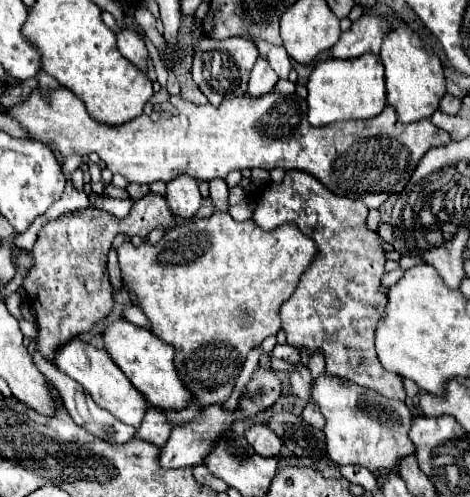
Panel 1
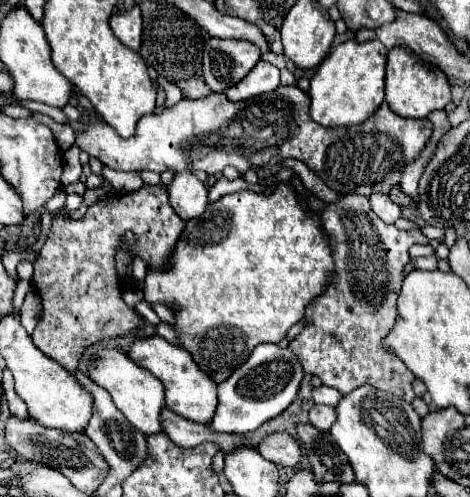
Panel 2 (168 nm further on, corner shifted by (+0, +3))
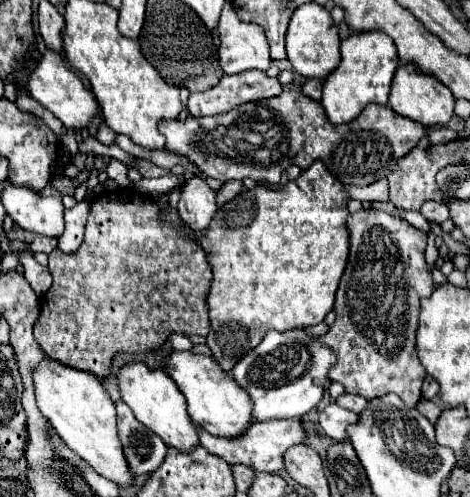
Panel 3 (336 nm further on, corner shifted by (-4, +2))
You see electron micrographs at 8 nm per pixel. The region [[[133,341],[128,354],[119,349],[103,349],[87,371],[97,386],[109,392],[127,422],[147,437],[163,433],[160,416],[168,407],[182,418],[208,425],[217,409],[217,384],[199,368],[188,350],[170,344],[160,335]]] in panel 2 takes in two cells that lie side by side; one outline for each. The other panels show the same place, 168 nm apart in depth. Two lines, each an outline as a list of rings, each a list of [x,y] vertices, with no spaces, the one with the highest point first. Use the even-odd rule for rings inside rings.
[[[153,335],[149,338],[138,337],[133,341],[127,356],[138,366],[149,370],[155,378],[162,382],[165,387],[166,407],[182,416],[182,418],[208,425],[211,419],[214,419],[217,409],[217,384],[206,372],[199,368],[188,350],[170,344],[160,335]]]
[[[119,349],[100,351],[87,372],[97,386],[109,392],[114,405],[120,409],[131,426],[147,434],[147,437],[163,433],[160,416],[166,407],[165,387],[158,378],[154,377],[154,374],[135,364],[125,352]]]

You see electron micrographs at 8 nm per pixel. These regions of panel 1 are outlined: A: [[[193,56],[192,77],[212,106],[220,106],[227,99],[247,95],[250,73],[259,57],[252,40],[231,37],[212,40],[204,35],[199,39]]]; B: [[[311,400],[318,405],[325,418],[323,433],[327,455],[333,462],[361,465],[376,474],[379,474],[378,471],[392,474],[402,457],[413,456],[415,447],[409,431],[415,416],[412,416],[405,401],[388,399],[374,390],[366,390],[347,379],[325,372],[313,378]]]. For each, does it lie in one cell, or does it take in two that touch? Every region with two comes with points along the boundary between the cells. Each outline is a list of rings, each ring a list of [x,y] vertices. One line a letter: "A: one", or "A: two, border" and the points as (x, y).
A: one
B: one

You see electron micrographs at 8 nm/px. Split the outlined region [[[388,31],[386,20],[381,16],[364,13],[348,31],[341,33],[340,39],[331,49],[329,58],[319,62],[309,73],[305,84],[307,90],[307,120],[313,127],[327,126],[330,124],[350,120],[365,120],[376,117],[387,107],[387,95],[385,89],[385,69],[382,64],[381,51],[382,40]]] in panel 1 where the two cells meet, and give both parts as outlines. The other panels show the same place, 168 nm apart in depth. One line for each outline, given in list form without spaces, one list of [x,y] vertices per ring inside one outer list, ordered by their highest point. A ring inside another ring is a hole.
[[[363,12],[360,18],[353,21],[348,31],[341,33],[338,42],[329,49],[329,58],[354,59],[366,53],[379,55],[387,31],[388,25],[381,16]]]
[[[366,53],[354,59],[327,58],[309,73],[307,90],[307,120],[313,127],[350,120],[376,117],[387,107],[385,69],[381,57]]]

